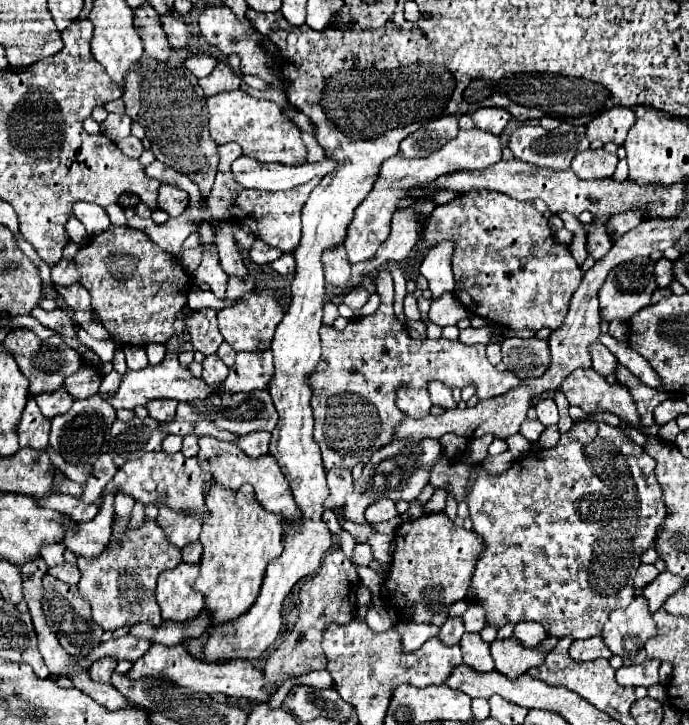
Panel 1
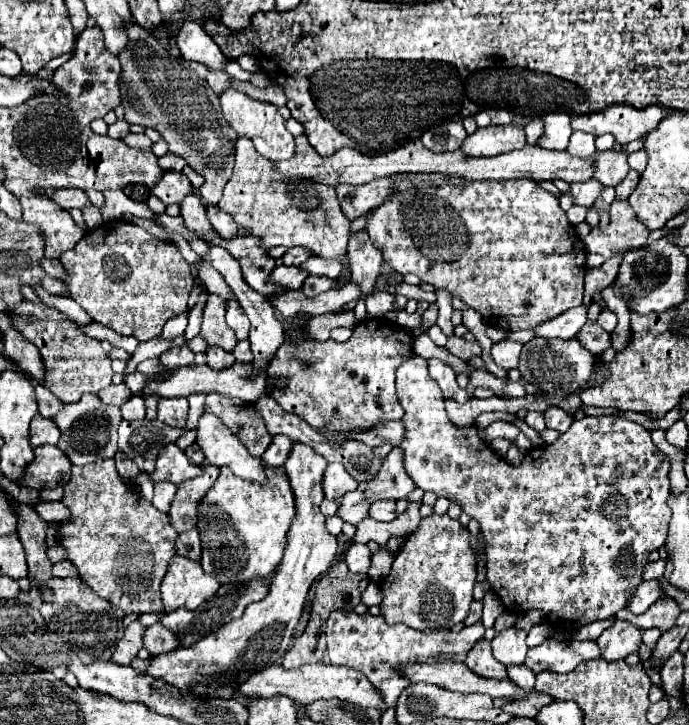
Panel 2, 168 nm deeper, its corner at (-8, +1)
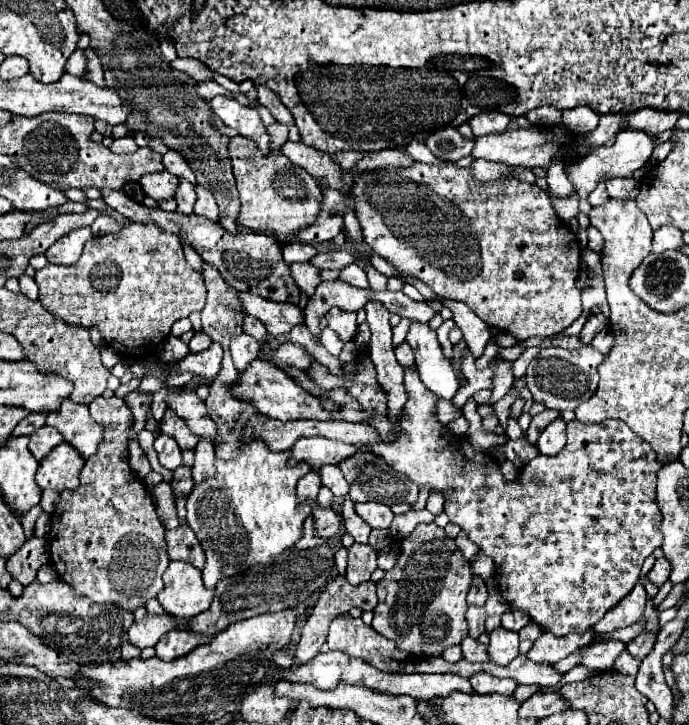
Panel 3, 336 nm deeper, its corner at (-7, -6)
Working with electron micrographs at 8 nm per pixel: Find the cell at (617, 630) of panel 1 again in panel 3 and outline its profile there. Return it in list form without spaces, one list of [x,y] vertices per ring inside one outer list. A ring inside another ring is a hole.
[[[604,641],[604,643],[594,643],[586,649],[582,649],[582,661],[580,665],[592,669],[592,671],[606,671],[612,669],[614,661],[618,655],[626,649],[622,641]]]

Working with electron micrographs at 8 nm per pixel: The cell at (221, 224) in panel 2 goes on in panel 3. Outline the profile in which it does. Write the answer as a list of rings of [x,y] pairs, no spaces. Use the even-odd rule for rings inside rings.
[[[198,183],[194,185],[194,189],[196,189],[196,195],[198,195],[196,205],[194,205],[194,213],[202,215],[202,217],[208,217],[212,221],[218,221],[218,205],[216,205],[212,193],[204,187],[200,187]]]

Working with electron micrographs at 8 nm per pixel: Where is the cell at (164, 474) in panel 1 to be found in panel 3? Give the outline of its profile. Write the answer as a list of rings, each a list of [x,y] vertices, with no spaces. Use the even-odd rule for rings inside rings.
[[[160,433],[154,441],[154,449],[158,453],[160,465],[174,471],[182,465],[182,455],[180,455],[180,447],[172,437],[166,437],[164,433]]]

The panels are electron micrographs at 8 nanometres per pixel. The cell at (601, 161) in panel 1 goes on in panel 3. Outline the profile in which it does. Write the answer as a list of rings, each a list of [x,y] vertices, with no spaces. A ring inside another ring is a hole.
[[[616,177],[606,181],[606,189],[612,199],[636,199],[638,185],[640,183],[632,177]]]

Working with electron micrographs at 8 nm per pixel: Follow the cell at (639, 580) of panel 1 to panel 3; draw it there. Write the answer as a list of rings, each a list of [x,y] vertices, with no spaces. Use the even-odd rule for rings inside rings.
[[[660,557],[660,559],[656,559],[656,563],[654,563],[654,567],[650,569],[650,573],[648,573],[648,579],[654,583],[654,585],[662,585],[662,583],[666,583],[668,581],[668,577],[670,577],[670,561],[666,559],[666,557]]]

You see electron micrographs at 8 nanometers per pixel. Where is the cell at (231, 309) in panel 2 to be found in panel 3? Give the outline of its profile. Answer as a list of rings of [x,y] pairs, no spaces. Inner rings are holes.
[[[242,333],[232,339],[230,351],[232,351],[232,359],[234,359],[238,373],[242,373],[242,369],[246,369],[246,365],[250,365],[258,357],[260,343],[254,337],[250,337],[248,333]]]

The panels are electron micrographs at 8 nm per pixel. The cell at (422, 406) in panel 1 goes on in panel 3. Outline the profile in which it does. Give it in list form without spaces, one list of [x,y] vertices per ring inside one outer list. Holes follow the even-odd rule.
[[[404,371],[408,405],[404,407],[406,415],[400,421],[402,435],[398,441],[384,443],[378,439],[354,445],[344,441],[330,441],[324,437],[306,437],[292,447],[290,465],[306,459],[308,465],[318,469],[326,463],[338,465],[340,461],[364,451],[382,457],[390,467],[408,475],[418,487],[430,485],[442,491],[446,497],[444,511],[450,517],[450,523],[458,525],[482,553],[494,559],[500,595],[510,607],[528,611],[536,625],[556,637],[592,629],[618,601],[622,601],[632,591],[640,579],[644,559],[662,545],[662,533],[658,531],[662,513],[658,513],[658,505],[654,501],[656,473],[660,471],[656,453],[622,421],[584,425],[574,419],[566,425],[568,441],[558,455],[540,455],[524,467],[522,481],[506,483],[494,457],[476,451],[472,455],[470,441],[466,437],[456,437],[436,419],[434,403],[438,401],[438,395],[430,393],[430,389],[422,385],[418,371]]]

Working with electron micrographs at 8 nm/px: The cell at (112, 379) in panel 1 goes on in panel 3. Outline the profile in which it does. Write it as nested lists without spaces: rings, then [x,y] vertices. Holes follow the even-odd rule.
[[[96,397],[90,405],[92,419],[104,427],[104,441],[94,457],[86,459],[80,475],[80,487],[76,491],[62,491],[60,503],[52,513],[52,529],[48,533],[50,559],[60,579],[72,585],[78,597],[88,597],[94,603],[116,603],[128,611],[146,605],[148,599],[162,591],[162,573],[166,571],[170,559],[166,553],[164,525],[156,515],[156,507],[144,481],[138,479],[128,465],[128,437],[134,423],[132,411],[120,397]]]

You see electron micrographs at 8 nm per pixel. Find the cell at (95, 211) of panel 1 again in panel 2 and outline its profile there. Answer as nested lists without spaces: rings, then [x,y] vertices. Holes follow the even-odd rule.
[[[63,188],[63,190],[47,190],[47,194],[65,210],[69,208],[79,208],[83,210],[83,206],[89,204],[89,198],[83,190],[73,190],[73,188]]]

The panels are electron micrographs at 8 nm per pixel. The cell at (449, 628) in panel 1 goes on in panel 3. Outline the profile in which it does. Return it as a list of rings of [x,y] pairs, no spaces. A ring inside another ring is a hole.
[[[472,577],[472,585],[470,585],[470,591],[468,591],[468,605],[478,605],[482,607],[488,599],[488,591],[486,591],[486,585],[480,577]]]

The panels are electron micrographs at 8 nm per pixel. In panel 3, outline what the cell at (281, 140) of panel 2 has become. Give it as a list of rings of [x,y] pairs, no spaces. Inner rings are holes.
[[[224,95],[214,97],[210,101],[210,107],[228,127],[236,129],[242,137],[252,139],[264,155],[270,153],[270,137],[266,133],[264,123],[260,121],[256,109],[240,105],[236,99],[224,97]]]

